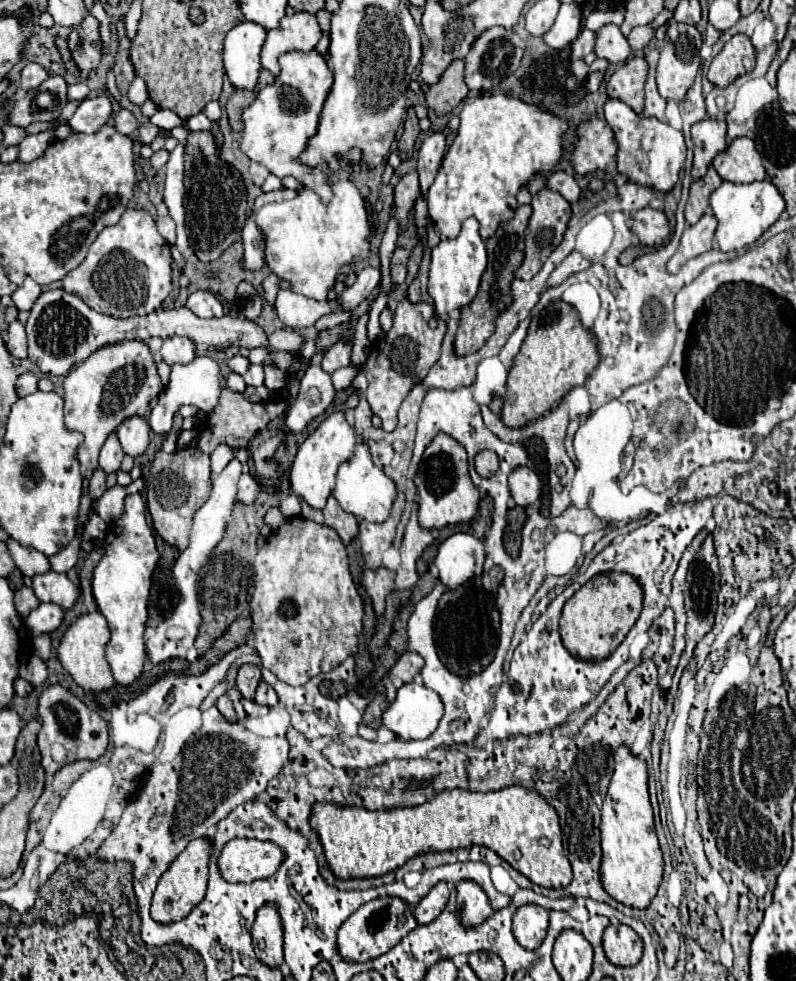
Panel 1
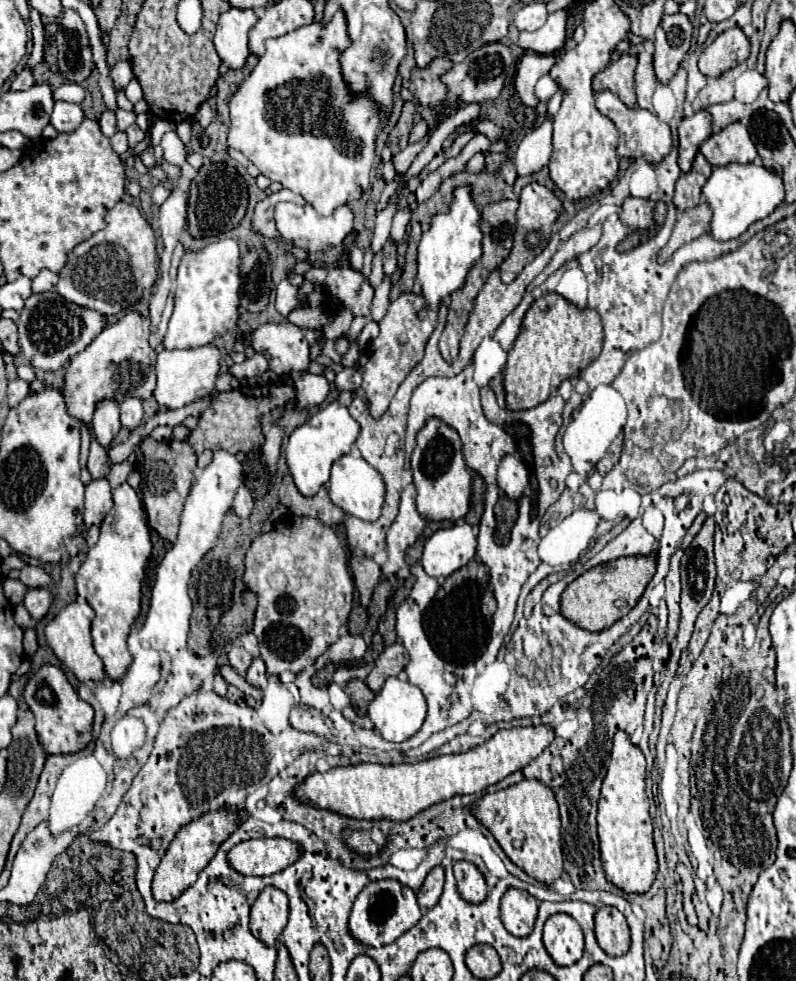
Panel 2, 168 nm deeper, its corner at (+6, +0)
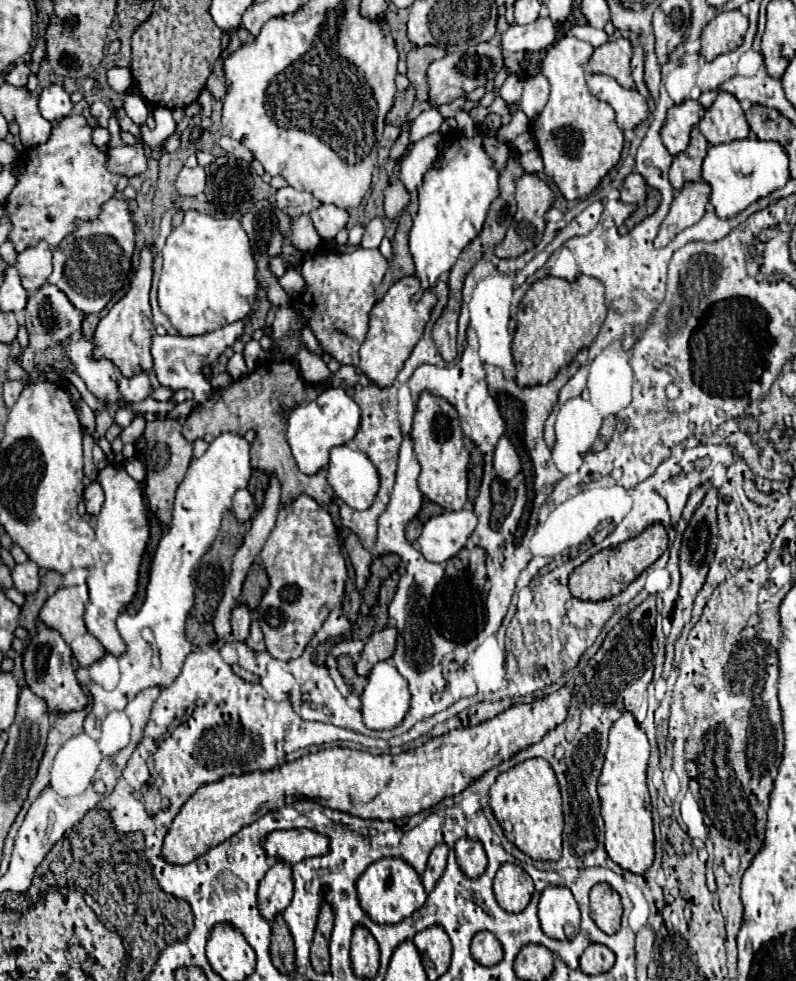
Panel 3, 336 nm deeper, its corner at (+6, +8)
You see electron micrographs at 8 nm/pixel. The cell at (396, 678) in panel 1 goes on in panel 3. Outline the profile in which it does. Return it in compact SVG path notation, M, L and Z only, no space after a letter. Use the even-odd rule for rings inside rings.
M388 624L386 628L374 632L360 652L360 658L356 662L356 672L360 676L368 676L372 664L380 660L388 660L392 656L392 648L396 646L396 626Z

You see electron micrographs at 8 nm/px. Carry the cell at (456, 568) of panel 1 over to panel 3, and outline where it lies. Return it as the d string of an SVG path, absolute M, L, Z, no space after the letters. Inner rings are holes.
M470 508L432 516L418 538L420 552L430 562L446 562L466 546L468 536L476 528L476 514Z

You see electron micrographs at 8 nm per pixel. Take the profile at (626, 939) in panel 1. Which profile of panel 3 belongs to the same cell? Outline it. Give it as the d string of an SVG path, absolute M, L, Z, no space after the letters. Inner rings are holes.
M596 884L590 890L590 910L592 910L592 920L596 926L612 934L616 928L620 928L620 918L622 918L622 902L616 890L612 890L608 884Z

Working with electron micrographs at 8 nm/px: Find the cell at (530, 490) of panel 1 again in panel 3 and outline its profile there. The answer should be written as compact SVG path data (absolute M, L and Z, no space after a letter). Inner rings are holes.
M502 436L494 450L494 470L502 480L512 480L520 472L520 458L512 446L512 442Z

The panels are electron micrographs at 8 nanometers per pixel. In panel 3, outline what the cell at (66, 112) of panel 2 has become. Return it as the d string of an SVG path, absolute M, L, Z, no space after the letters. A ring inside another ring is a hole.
M46 86L38 94L38 110L46 120L58 122L72 112L70 94L62 86Z

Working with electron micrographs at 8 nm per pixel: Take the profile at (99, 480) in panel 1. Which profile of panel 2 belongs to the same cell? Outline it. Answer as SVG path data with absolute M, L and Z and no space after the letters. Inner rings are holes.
M92 440L92 444L90 444L90 456L88 456L88 472L92 474L92 480L106 478L108 470L110 468L106 464L106 450L96 440Z

